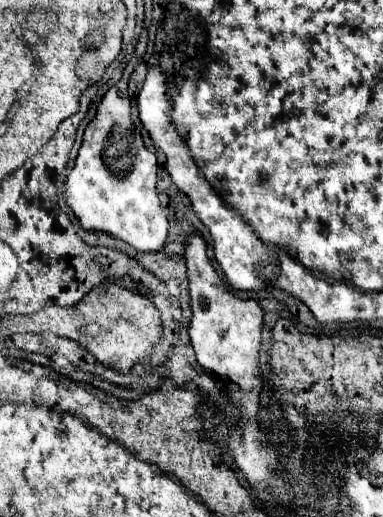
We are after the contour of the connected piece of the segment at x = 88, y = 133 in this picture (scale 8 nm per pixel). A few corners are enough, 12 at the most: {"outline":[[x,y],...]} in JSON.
{"outline":[[106,96],[64,182],[88,232],[168,240],[158,161]]}

